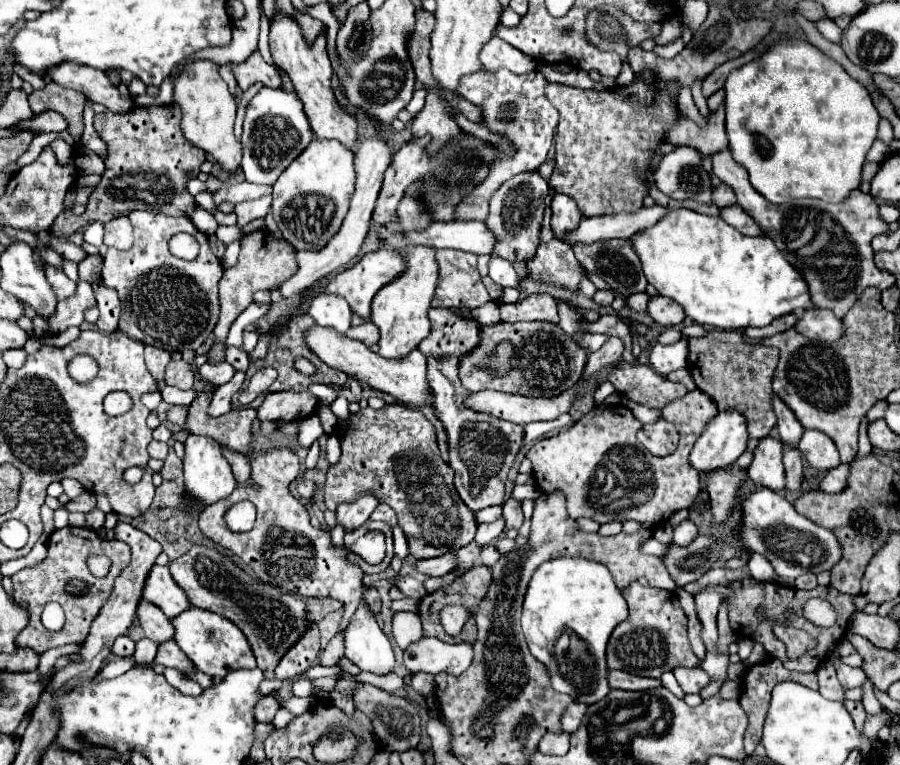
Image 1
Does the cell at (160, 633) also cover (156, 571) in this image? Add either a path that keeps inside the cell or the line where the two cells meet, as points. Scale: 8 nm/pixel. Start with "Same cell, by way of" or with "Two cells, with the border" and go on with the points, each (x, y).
Two cells, with the border (143, 599), (158, 606), (165, 613), (165, 616), (170, 619)

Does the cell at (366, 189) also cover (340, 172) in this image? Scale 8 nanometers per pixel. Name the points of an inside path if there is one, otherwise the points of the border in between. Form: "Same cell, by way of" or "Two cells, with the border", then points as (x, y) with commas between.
Two cells, with the border (313, 250), (322, 250), (331, 241), (331, 238), (335, 237), (349, 211), (350, 201), (356, 188), (354, 151)

